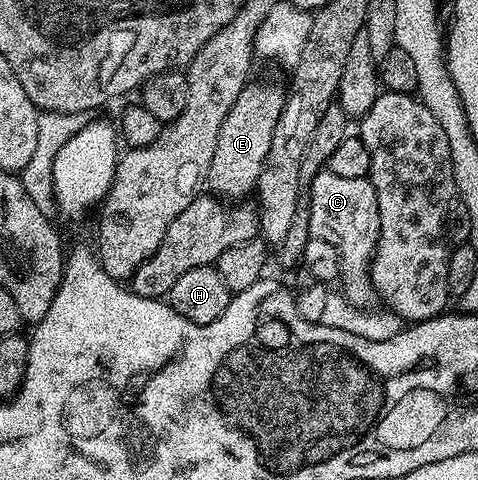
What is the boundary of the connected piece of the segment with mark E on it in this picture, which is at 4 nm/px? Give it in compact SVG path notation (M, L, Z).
M247 86L235 98L223 126L219 130L219 142L215 146L215 158L207 177L207 188L214 197L226 196L232 202L241 202L245 195L257 186L259 174L265 169L265 159L271 150L271 134L281 117L286 93L277 88L253 88Z

